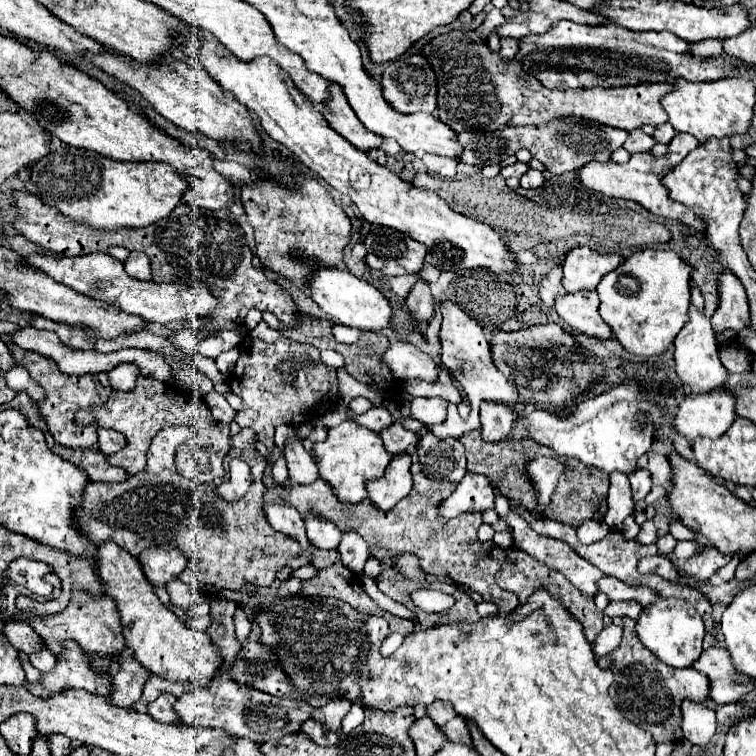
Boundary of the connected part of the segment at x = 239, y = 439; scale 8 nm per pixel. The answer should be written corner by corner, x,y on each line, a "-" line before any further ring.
244,427
236,437
232,437
232,447
234,449
248,449
250,443
254,443
254,431

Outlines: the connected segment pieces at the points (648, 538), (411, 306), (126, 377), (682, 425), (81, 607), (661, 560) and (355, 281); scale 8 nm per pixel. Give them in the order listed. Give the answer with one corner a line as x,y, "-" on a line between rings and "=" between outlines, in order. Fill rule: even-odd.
646,519
646,521
644,521
644,525
642,525
642,529
640,529
640,533
638,533
636,541
644,543
644,545
648,545
648,543
654,543
654,541
656,541
656,525
654,525
654,521
652,521
652,519
=
418,279
416,285
412,287
410,295
406,297
406,305
416,321
426,321
426,319
432,319
438,301
434,299
430,285
424,279
=
120,363
112,371
108,371
110,385
116,391
130,391
130,389
134,389
138,375
140,375
140,369
134,363
=
716,389
706,395
688,393
680,403
674,419
678,433
688,439
710,437
716,439
730,429
736,419
736,397
730,389
=
74,593
72,601
68,603
68,607
62,613
48,615
48,617
36,617
36,619
30,621
30,625
46,641
46,647
56,657
60,655
64,641
76,641
76,643
80,643
80,647
86,653
94,653
94,655
100,655
100,657
110,655
114,659
126,647
126,641
124,641
124,635
122,635
120,615
116,611
116,603
108,595
94,599
88,593
=
654,555
654,557
644,557
638,563
638,571
640,573
656,573
668,581
678,581
680,573
676,571
674,563
670,559
666,559
664,555
=
336,267
318,269
312,281
308,283
308,295
326,313
326,319
334,323
342,323
346,327
354,327
360,331
380,331
380,329
392,327
390,325
392,321
390,301
382,295
382,291
378,291
368,281
352,275
346,269
336,269

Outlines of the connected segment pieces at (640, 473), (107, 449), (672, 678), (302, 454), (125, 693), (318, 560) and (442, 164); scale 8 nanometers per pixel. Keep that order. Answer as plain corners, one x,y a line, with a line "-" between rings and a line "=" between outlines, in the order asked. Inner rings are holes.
638,469
638,471
630,473
628,479
630,479
630,485
632,485
634,501
640,501
640,499
644,499
650,493
650,489
652,489
652,475
650,475
648,469
=
100,427
98,429
98,443
100,443
100,449
106,455
114,455
114,453
118,453
126,445
126,437
122,437
122,433
118,433
114,429
=
624,617
622,623
624,637
620,647
614,653
598,659
600,667
610,667
614,671
610,697
624,713
624,717
634,725
650,731
656,743
676,743
682,739
682,701
710,701
710,681
706,681
706,675
698,673
694,667
674,669
670,665
664,665
642,645
642,641
638,641
634,621
630,617
=
298,437
286,441
286,451
284,457
288,461
288,471
290,471
290,481
298,485
310,485
318,477
318,467
314,457
304,449
302,441
=
124,653
120,657
120,669
114,675
114,693
110,695
110,701
118,707
132,707
134,701
140,699
142,687
148,681
150,671
144,669
132,653
=
334,549
334,551
314,551
314,557
310,563
320,567
320,569
326,569
338,561
340,561
340,551
=
424,155
422,157
426,169
438,177
444,177
444,179
452,179
456,175
456,167
458,167
458,161
450,159
450,157
440,157
440,155

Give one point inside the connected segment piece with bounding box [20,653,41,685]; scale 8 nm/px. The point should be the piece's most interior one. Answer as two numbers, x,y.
32,675

